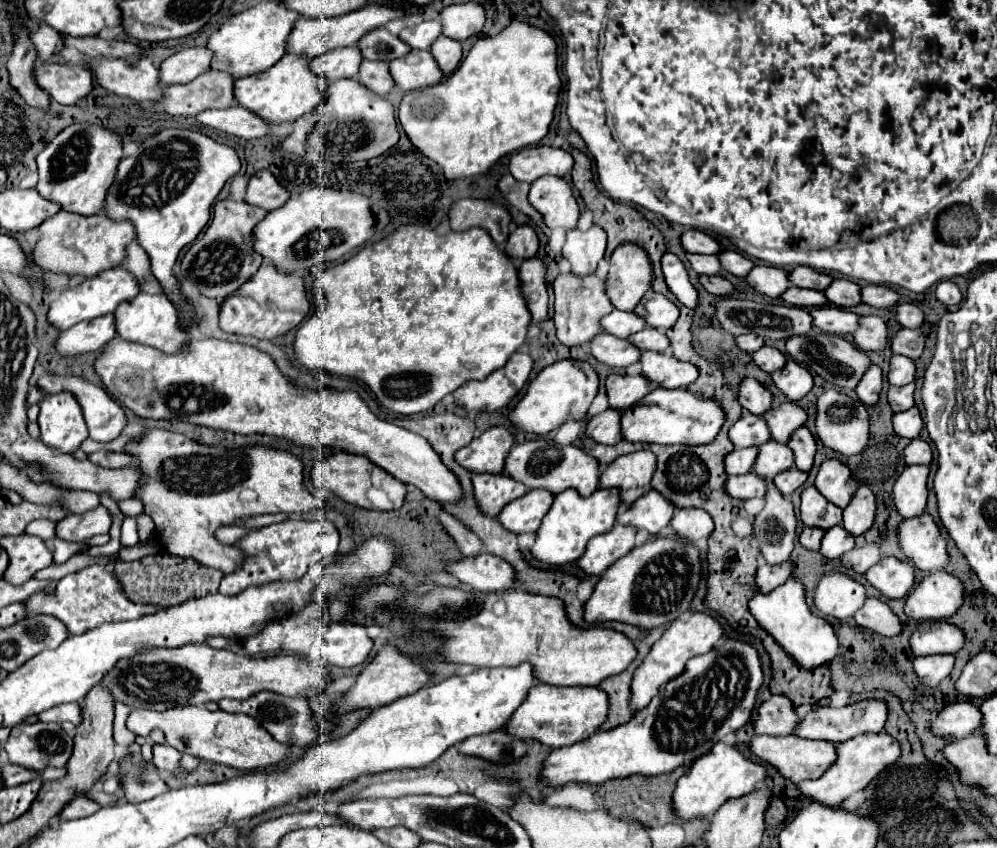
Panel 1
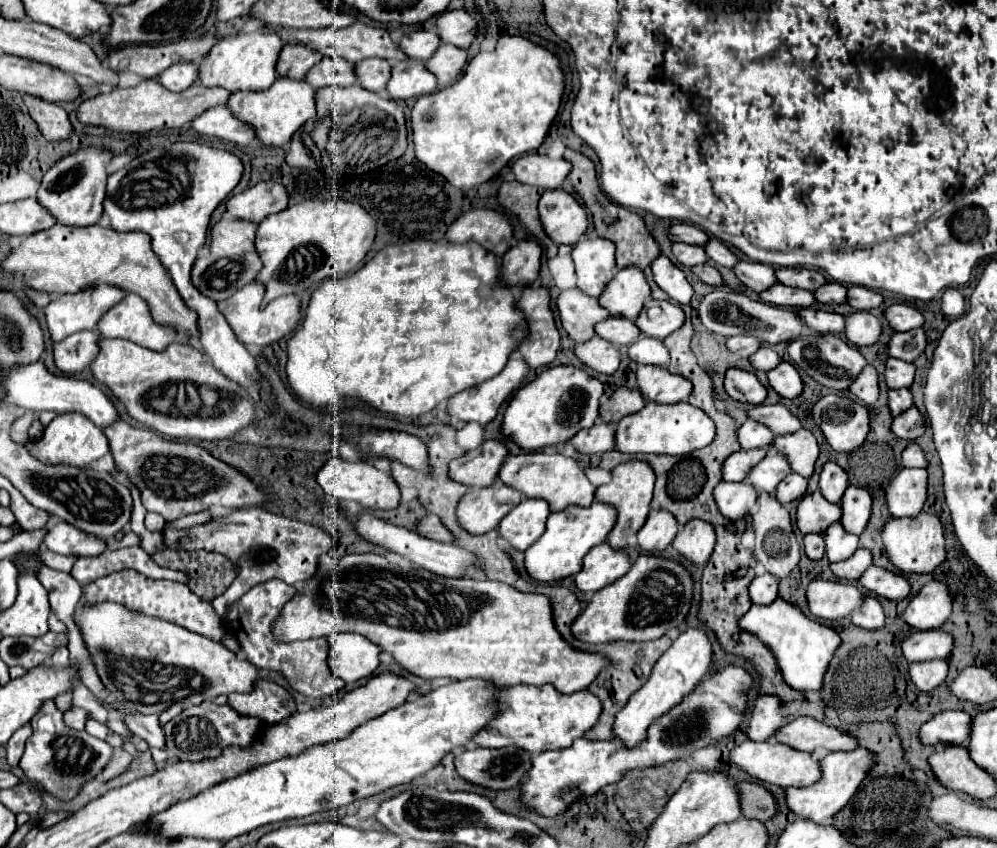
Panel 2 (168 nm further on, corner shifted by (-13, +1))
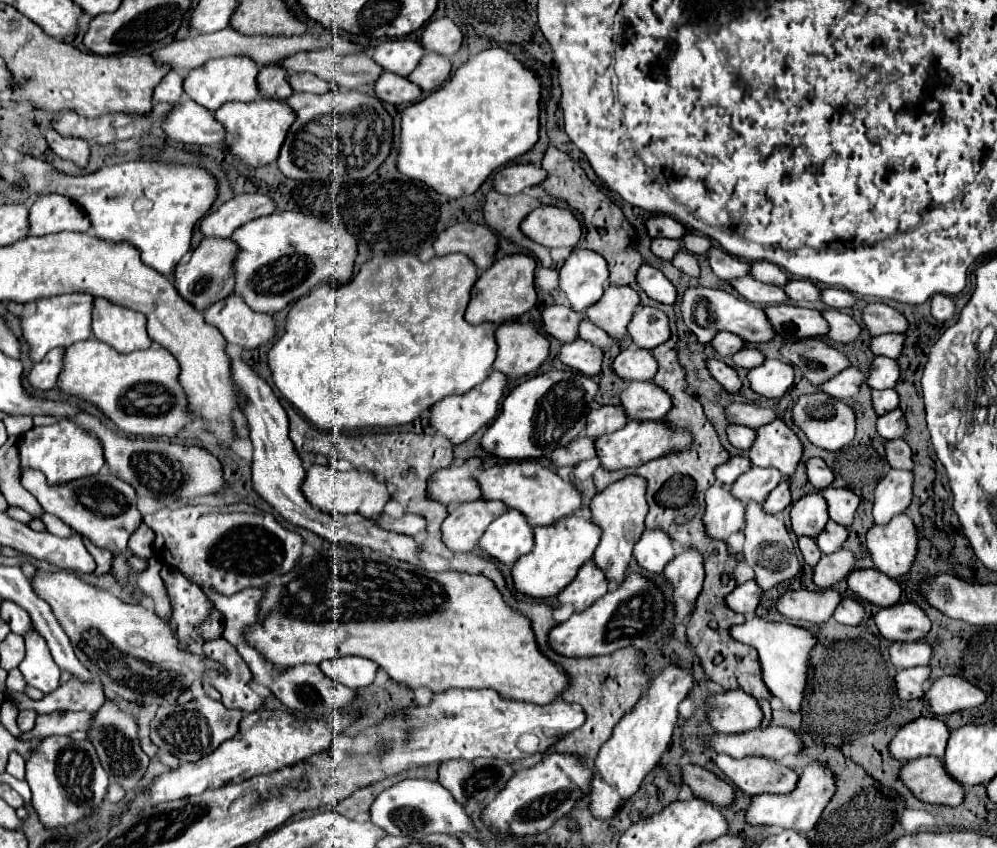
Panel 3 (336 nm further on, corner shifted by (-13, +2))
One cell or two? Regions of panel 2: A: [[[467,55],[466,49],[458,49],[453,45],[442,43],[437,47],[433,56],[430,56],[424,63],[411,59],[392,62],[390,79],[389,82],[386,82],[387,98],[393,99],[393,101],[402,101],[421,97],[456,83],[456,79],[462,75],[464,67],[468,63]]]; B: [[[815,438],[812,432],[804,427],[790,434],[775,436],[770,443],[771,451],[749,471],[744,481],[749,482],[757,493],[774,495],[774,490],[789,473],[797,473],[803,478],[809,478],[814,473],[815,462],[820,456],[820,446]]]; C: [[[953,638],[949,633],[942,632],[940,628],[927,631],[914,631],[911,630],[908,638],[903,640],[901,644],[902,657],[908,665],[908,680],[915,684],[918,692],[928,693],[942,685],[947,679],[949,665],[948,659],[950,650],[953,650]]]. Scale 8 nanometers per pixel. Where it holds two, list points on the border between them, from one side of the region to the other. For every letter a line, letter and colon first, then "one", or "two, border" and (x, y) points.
A: two, border (424, 63), (424, 67), (436, 80), (437, 88)
B: two, border (770, 451), (780, 453), (785, 458), (792, 472)
C: two, border (946, 660), (935, 658), (909, 664)

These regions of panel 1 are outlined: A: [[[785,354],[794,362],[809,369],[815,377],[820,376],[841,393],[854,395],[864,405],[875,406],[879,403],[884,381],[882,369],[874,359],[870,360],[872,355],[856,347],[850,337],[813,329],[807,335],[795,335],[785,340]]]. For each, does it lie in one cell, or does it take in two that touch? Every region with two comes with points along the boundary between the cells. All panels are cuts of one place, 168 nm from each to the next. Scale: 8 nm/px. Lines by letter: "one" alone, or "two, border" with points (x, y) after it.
A: two, border (874, 361), (855, 386), (854, 394)

